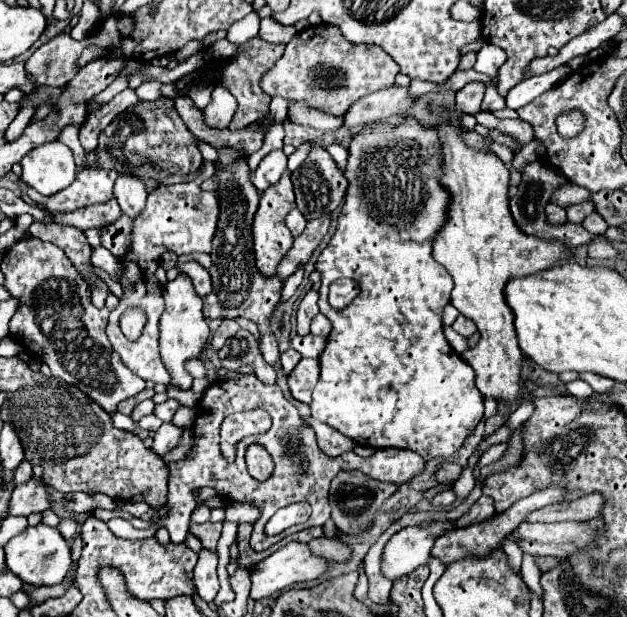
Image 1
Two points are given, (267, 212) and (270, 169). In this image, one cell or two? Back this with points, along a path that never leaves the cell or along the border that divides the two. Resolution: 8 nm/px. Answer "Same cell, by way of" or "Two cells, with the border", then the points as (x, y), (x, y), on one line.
Two cells, with the border (260, 195), (264, 191), (266, 191), (268, 187), (275, 185), (282, 178), (282, 175), (287, 170)

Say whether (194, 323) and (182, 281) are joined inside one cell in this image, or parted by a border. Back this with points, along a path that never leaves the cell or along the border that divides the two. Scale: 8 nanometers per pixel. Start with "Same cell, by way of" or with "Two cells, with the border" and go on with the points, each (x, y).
Same cell, by way of (191, 312)

